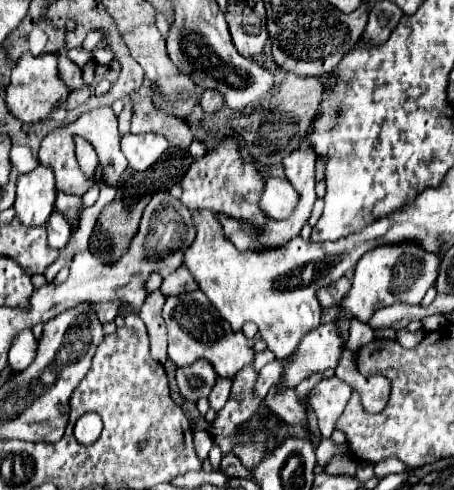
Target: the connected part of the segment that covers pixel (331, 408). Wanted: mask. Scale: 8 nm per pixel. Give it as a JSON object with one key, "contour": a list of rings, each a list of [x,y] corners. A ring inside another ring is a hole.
{"contour":[[[336,376],[330,380],[322,380],[310,392],[310,406],[318,416],[318,430],[322,438],[330,438],[336,430],[336,422],[344,412],[352,390],[346,382],[338,380]]]}

